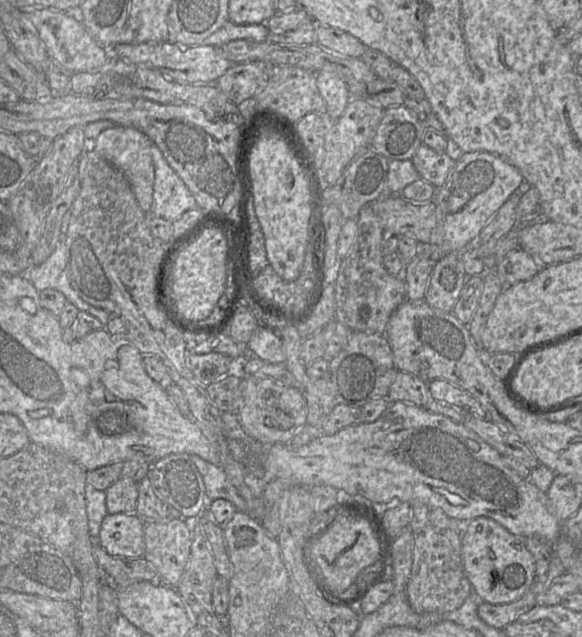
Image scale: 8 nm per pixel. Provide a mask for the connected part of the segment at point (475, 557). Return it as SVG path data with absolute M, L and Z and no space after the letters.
M489 517L471 520L462 535L462 559L466 576L475 593L482 602L493 605L508 604L520 599L536 580L535 560L527 549L525 538L514 535L505 527Z

